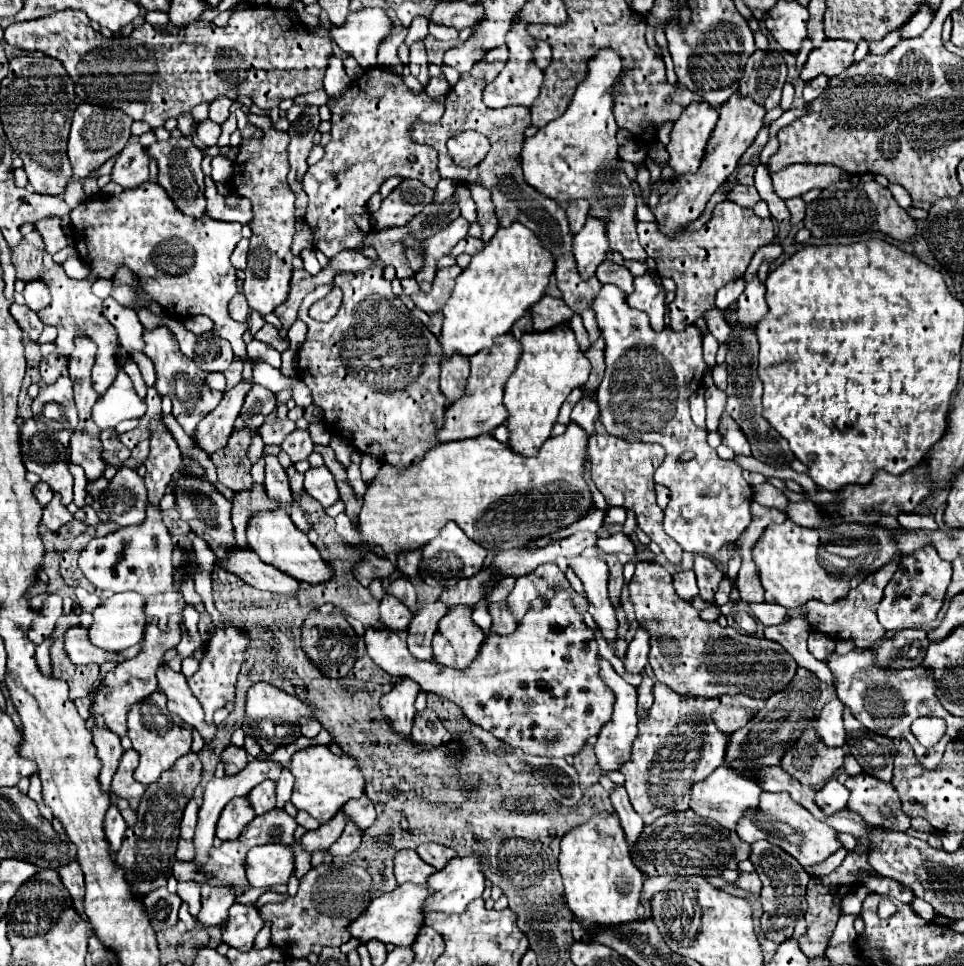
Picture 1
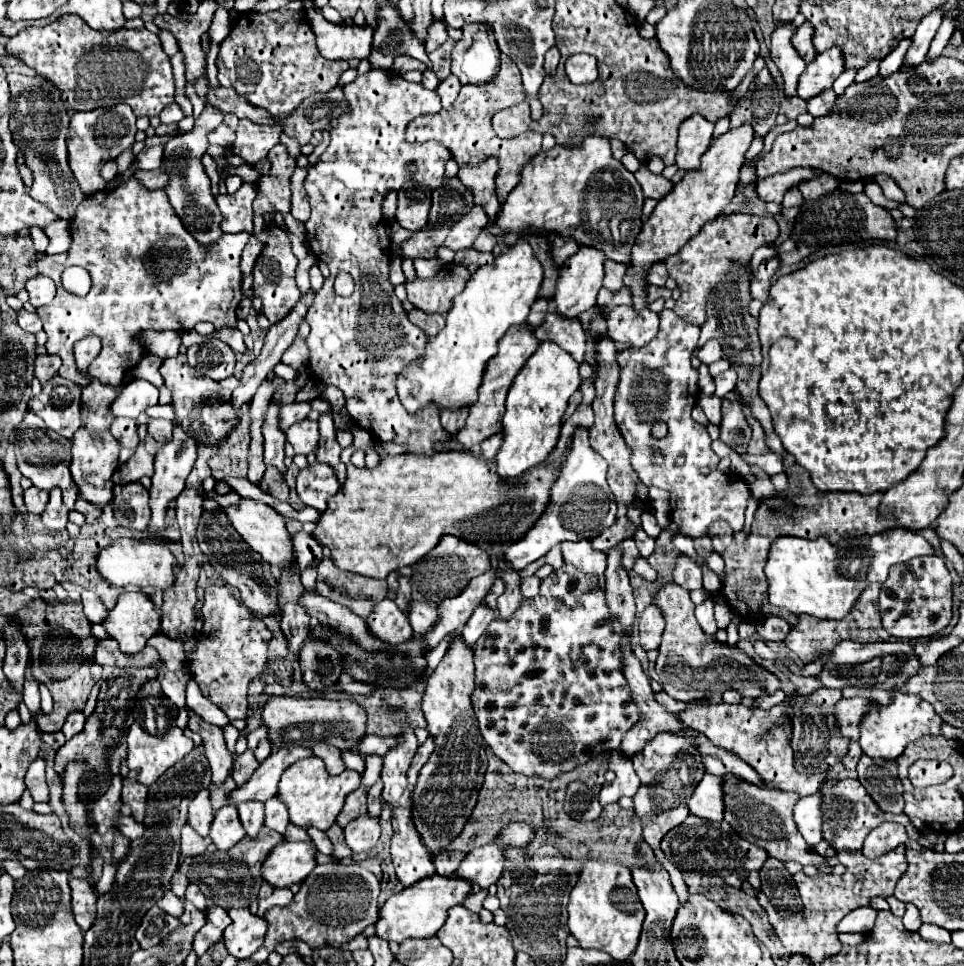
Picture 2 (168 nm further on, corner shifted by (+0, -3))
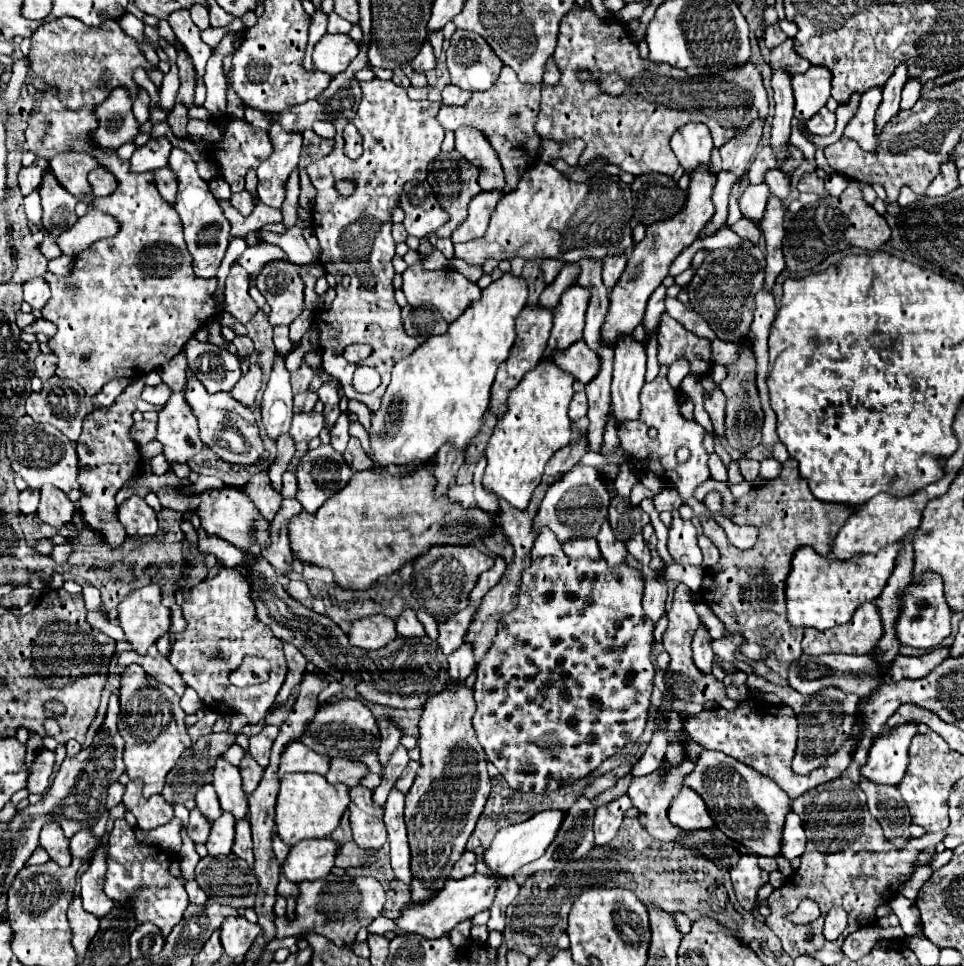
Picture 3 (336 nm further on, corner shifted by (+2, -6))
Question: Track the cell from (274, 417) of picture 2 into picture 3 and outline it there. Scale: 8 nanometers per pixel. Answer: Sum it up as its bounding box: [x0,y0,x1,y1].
[263,354,293,440]

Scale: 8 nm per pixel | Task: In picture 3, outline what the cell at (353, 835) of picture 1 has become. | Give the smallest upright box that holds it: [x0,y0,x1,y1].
[349,786,387,850]

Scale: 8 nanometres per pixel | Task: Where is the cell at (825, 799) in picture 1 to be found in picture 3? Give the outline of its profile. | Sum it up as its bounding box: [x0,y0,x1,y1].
[781,812,805,860]

